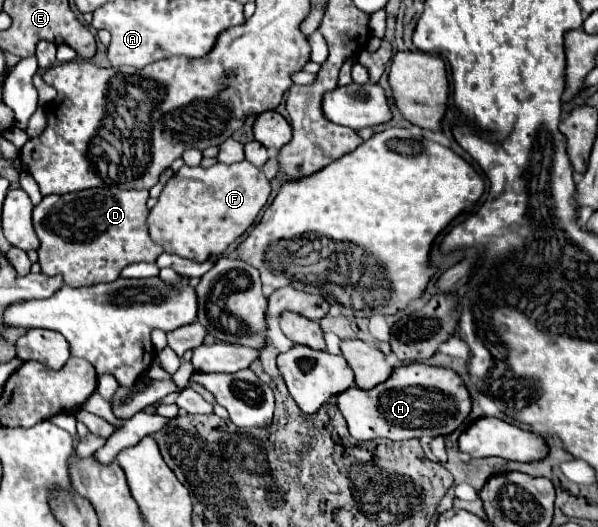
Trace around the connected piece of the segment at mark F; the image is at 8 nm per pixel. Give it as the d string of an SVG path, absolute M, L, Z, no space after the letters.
M248 161L212 167L184 165L170 177L158 203L148 215L150 237L164 247L164 251L178 253L180 257L206 261L220 257L258 217L260 209L270 197L270 181L264 171Z

